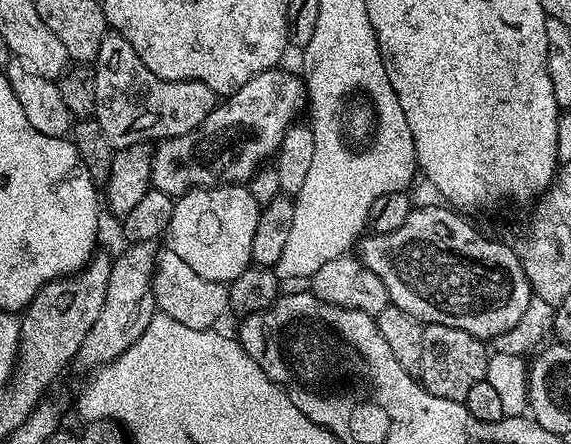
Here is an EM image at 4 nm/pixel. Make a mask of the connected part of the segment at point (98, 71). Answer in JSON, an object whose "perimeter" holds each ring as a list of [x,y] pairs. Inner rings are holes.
{"perimeter":[[[112,31],[106,32],[103,43],[99,43],[97,60],[92,62],[91,68],[95,79],[95,120],[99,127],[103,127],[103,135],[107,135],[107,143],[114,150],[126,149],[132,145],[160,143],[166,137],[187,135],[187,131],[199,128],[203,119],[207,119],[207,115],[211,115],[211,111],[219,103],[218,94],[213,93],[207,83],[159,79],[159,75],[155,75],[155,71],[144,65],[139,55],[135,55],[135,47],[131,47],[127,39]]]}

